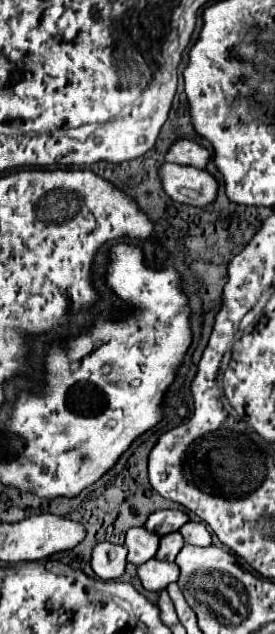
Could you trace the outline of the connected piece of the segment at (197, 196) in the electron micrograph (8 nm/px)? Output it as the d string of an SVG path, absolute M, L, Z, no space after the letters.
M163 163L159 167L159 179L165 193L177 203L203 207L213 203L217 197L215 177L197 167Z

